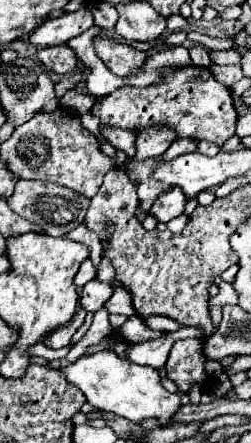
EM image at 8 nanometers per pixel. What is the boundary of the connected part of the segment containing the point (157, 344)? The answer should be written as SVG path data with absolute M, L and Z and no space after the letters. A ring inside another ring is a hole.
M183 327L183 329L179 329L179 331L169 333L167 337L161 337L161 339L143 343L143 345L133 345L133 347L129 347L129 351L127 351L127 359L133 361L133 363L139 363L139 365L149 365L149 367L153 367L153 369L159 369L161 365L165 365L173 341L177 341L177 339L187 339L187 337L191 337L191 335L197 335L197 337L201 339L201 337L203 337L201 327Z

